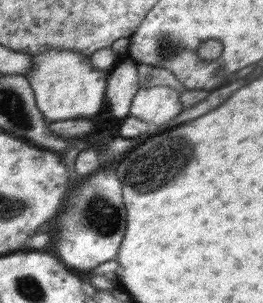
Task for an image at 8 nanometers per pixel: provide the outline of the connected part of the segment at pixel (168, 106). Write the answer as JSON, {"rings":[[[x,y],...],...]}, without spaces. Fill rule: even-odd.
{"rings":[[[168,86],[138,89],[128,116],[152,125],[165,125],[185,110],[180,102],[180,95],[178,90]]]}

